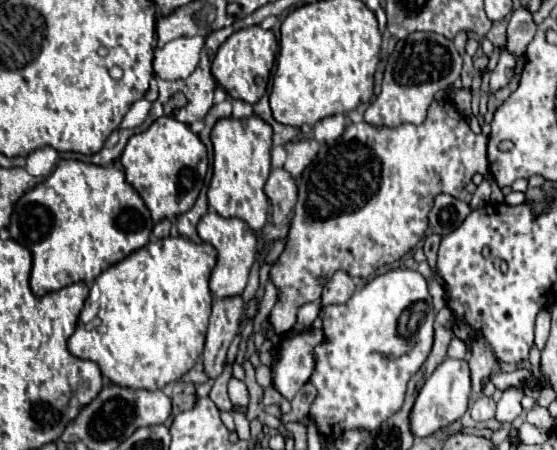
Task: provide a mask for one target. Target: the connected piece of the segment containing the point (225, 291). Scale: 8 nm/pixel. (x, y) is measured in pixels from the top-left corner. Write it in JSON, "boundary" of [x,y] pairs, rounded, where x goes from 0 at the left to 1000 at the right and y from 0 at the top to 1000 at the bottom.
{"boundary":[[[370,471],[355,498],[355,524],[366,538],[377,538],[391,556],[391,578],[388,578],[388,591],[377,613],[381,653],[388,662],[431,658],[445,627],[445,609],[449,609],[449,596],[460,573],[460,547],[463,547],[460,516],[431,484],[399,484],[388,471]]]}

